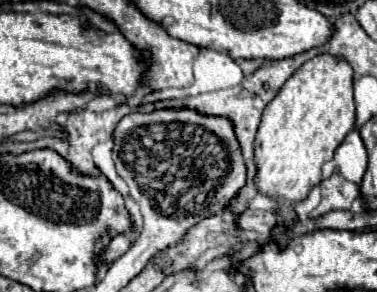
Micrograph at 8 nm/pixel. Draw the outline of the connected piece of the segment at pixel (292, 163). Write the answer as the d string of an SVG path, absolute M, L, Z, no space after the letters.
M322 53L306 61L266 105L256 135L256 187L260 193L280 201L278 217L290 225L296 215L292 205L322 181L322 165L334 157L336 147L356 127L356 105L352 97L352 67L346 59Z

